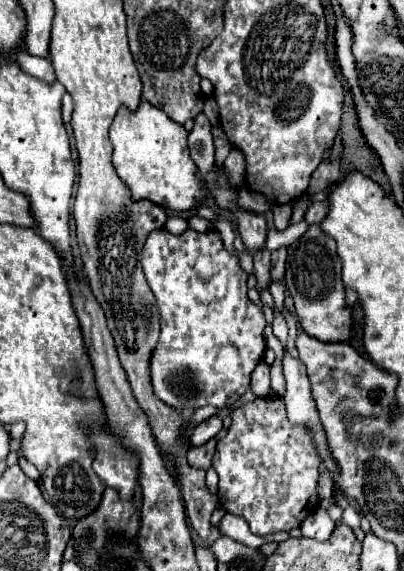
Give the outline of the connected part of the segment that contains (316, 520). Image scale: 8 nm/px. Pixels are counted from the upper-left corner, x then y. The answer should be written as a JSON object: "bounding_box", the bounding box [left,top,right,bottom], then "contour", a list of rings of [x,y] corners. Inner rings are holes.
{"bounding_box":[300,508,336,542],"contour":[[[318,508],[312,516],[308,516],[308,518],[302,522],[300,530],[302,530],[302,536],[304,536],[304,538],[312,538],[312,540],[324,542],[324,540],[330,538],[334,526],[336,526],[336,524],[334,524],[334,520],[330,520],[330,516],[326,514],[326,508]]]}

